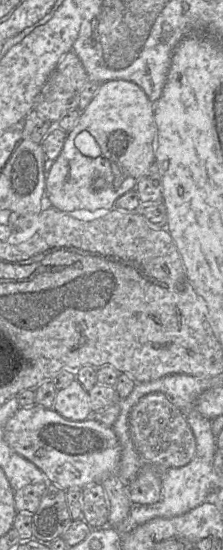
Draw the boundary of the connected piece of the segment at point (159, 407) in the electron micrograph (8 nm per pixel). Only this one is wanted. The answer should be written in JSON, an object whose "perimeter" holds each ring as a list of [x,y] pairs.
{"perimeter":[[[161,392],[142,396],[129,414],[130,438],[142,460],[142,467],[128,484],[128,496],[132,504],[149,505],[161,500],[161,474],[169,468],[182,467],[195,454],[195,436],[180,409]]]}

